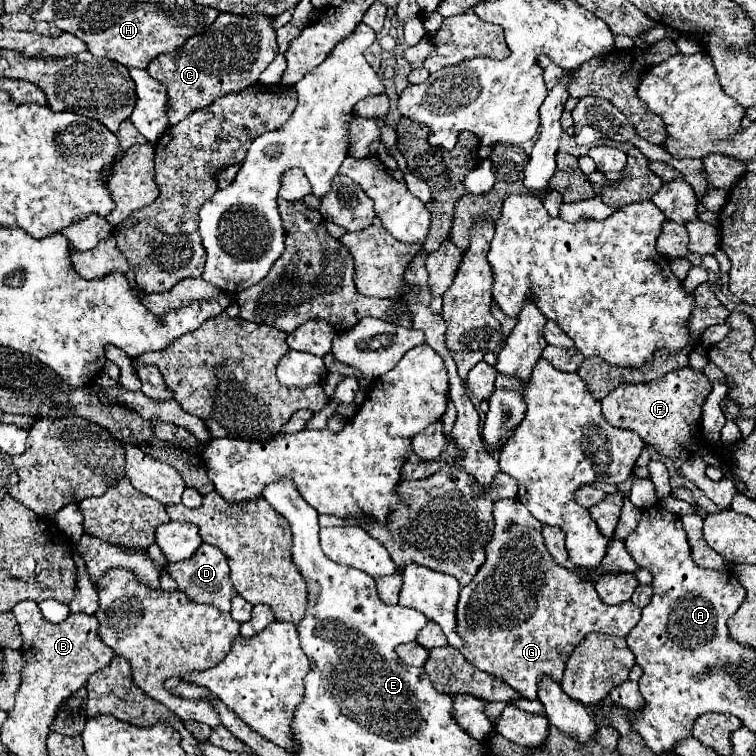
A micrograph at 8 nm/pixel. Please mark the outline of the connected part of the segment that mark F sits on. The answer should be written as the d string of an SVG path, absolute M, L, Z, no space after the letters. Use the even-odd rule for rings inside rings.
M682 368L648 384L620 384L602 402L602 414L612 426L640 434L642 440L654 446L662 456L678 458L680 452L686 450L686 444L690 442L706 446L704 438L698 436L702 436L700 434L702 406L711 390L712 386L704 373Z

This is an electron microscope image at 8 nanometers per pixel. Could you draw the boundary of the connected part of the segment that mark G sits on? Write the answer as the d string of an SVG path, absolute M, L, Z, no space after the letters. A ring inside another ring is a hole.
M500 498L500 500L494 502L494 524L496 524L496 526L494 526L492 540L490 540L488 546L486 546L486 562L480 566L478 574L474 576L474 580L472 580L468 586L464 586L464 588L460 590L460 602L458 602L458 614L456 614L456 618L458 618L458 628L456 628L456 630L458 630L458 634L464 638L464 650L460 650L460 652L462 652L462 656L464 656L472 666L476 666L476 668L482 670L482 672L490 672L492 676L504 680L504 682L506 682L508 686L512 686L522 698L536 700L536 698L538 698L538 686L540 686L542 678L548 676L548 678L552 678L554 682L560 682L562 676L564 676L564 668L566 668L566 662L568 662L572 650L576 650L576 646L578 646L588 634L592 634L592 632L602 632L602 634L626 636L626 634L638 624L642 610L640 610L638 606L634 606L632 602L624 602L624 604L616 604L616 606L604 604L604 602L600 600L600 596L598 596L598 592L596 592L592 580L588 582L588 580L582 578L578 572L570 572L570 570L566 570L566 568L562 568L562 566L556 566L554 560L552 560L552 556L548 554L544 542L542 542L542 526L544 526L544 524L542 524L540 520L532 518L532 514L528 514L528 508L520 506L520 502L516 502L516 498Z

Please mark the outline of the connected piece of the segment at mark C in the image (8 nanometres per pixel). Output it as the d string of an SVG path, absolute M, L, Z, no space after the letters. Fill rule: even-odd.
M222 12L206 32L188 38L184 42L184 46L180 46L174 52L156 56L148 64L146 70L152 78L162 80L166 84L168 96L170 96L168 120L170 120L170 124L178 124L180 120L188 118L194 110L212 104L214 98L220 98L220 96L226 96L226 94L238 94L238 92L246 90L248 86L254 86L258 82L258 76L276 58L276 50L278 50L278 46L276 46L276 30L272 28L272 18L264 18L260 14L246 18L246 16L236 16L236 14Z

